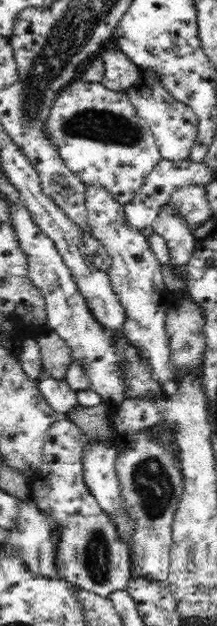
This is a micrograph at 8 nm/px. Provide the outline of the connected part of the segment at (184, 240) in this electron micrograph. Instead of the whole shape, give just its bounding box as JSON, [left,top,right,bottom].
[152,207,195,264]

